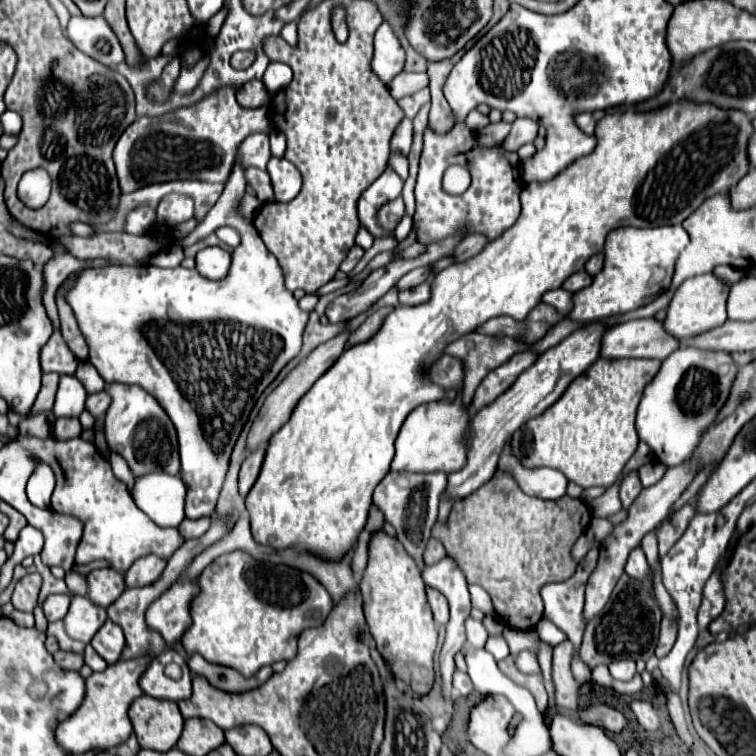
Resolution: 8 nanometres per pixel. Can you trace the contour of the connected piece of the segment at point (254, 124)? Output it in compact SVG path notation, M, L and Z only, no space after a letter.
M222 86L202 98L200 102L172 110L168 114L150 118L136 118L118 138L114 148L114 162L122 192L134 192L146 184L160 184L170 180L200 180L200 182L226 182L238 146L246 136L261 130L270 132L267 107L242 108L236 102L234 88Z

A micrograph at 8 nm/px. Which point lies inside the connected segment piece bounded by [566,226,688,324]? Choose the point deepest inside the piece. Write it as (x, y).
(639, 265)

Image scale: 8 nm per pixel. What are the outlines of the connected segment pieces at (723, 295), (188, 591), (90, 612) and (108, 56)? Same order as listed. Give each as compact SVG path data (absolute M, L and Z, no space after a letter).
M702 274L702 276L692 276L692 278L684 280L678 286L678 290L668 306L668 316L664 320L664 328L676 338L690 338L690 336L708 332L716 326L722 326L726 322L728 292L730 292L728 284L714 274Z
M194 580L176 582L146 610L148 628L154 628L154 632L158 632L168 646L176 644L190 628L192 618L188 608L196 592L198 586Z
M72 596L68 616L62 622L70 638L88 644L98 628L106 622L106 610L92 604L86 596Z
M72 16L66 26L66 36L80 52L108 68L124 62L124 52L118 38L114 36L106 20L98 16Z

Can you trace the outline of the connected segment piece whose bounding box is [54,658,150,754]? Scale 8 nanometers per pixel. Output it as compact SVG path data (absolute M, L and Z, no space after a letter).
M150 658L136 660L120 660L118 664L110 664L104 672L94 672L86 678L86 694L76 712L62 720L54 730L54 740L68 754L84 754L92 750L110 750L118 744L124 744L132 734L132 724L128 718L130 704L142 696L142 688L138 688L138 676L146 670Z

